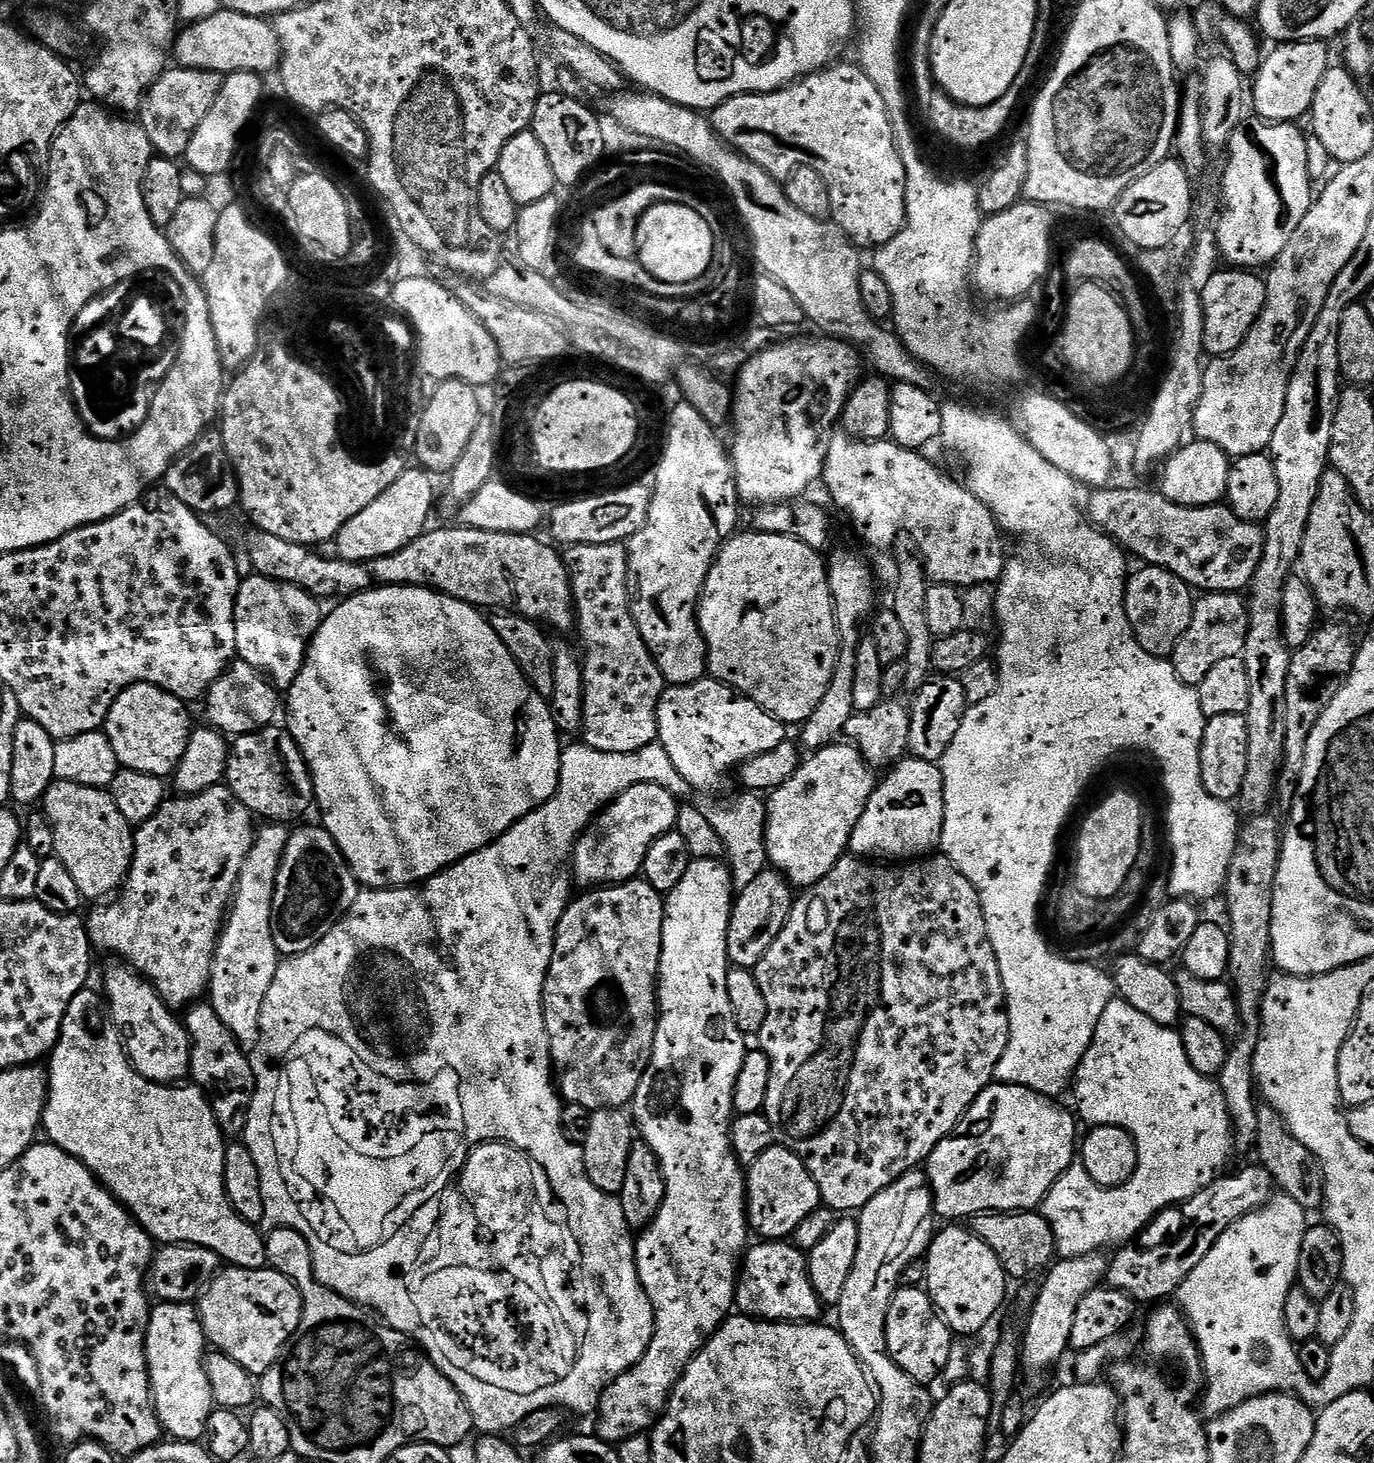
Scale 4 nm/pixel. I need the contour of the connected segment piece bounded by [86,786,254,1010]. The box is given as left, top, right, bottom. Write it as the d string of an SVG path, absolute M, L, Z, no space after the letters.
M226 786L211 788L197 796L177 795L175 799L165 799L164 805L158 810L158 814L154 814L154 818L150 818L135 829L132 865L128 871L127 880L124 881L115 899L111 901L113 904L109 908L100 908L104 906L93 907L96 909L89 916L86 916L86 923L88 926L88 937L92 939L92 947L97 953L117 952L125 960L121 961L133 973L139 974L155 988L156 993L158 993L169 1008L184 1010L197 1003L203 997L200 996L203 992L205 995L209 991L212 979L212 956L216 953L216 942L220 939L220 930L224 927L226 913L232 903L240 871L252 849L252 841L254 839L254 827L252 828L252 823L254 823L254 817L252 813L246 810L246 806L242 806L242 802L238 802L238 798L234 798L234 794Z

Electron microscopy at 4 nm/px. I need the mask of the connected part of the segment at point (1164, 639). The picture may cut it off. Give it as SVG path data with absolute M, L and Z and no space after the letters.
M1140 566L1137 572L1129 575L1128 585L1124 588L1124 609L1132 633L1142 650L1155 656L1171 657L1174 646L1178 646L1182 634L1186 634L1186 626L1190 626L1193 603L1193 589L1165 568Z

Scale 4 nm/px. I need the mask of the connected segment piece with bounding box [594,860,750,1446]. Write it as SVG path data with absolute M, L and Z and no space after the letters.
M693 860L690 870L686 870L682 882L674 886L674 890L667 893L664 902L664 925L662 926L662 954L660 955L660 978L658 981L658 1008L659 1016L656 1022L656 1037L654 1038L654 1050L652 1061L638 1086L636 1096L630 1105L630 1115L638 1129L639 1139L648 1143L650 1150L658 1158L662 1166L662 1174L666 1178L666 1198L658 1210L654 1222L649 1228L643 1229L636 1240L636 1269L638 1278L644 1287L646 1298L650 1298L650 1306L656 1311L654 1318L654 1334L646 1354L634 1367L623 1372L609 1388L605 1388L600 1396L600 1407L595 1413L596 1428L595 1435L599 1436L605 1444L618 1446L626 1438L643 1436L655 1425L656 1421L664 1414L668 1406L668 1400L672 1396L674 1386L682 1378L682 1374L688 1368L688 1363L695 1358L701 1348L708 1343L708 1340L720 1325L728 1319L733 1311L736 1302L736 1285L738 1273L742 1267L742 1261L749 1247L750 1225L748 1223L748 1197L746 1195L746 1172L738 1161L732 1149L732 1121L734 1119L734 1094L738 1082L738 1070L742 1070L742 1062L746 1055L746 1037L738 1030L738 1022L734 1022L734 1010L730 1010L730 997L726 994L726 978L730 971L728 955L726 954L726 930L730 926L730 914L732 913L732 902L734 899L734 888L731 888L733 873L727 863L720 860Z

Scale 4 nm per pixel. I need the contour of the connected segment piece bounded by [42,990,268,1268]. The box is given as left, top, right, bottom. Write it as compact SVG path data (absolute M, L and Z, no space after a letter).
M91 990L82 991L76 995L74 1002L70 1002L70 1006L62 1018L60 1037L58 1038L56 1047L52 1049L50 1059L46 1064L46 1071L48 1073L48 1103L44 1106L42 1125L46 1128L51 1143L57 1144L62 1150L66 1150L66 1154L70 1154L74 1158L81 1160L95 1174L97 1180L111 1192L113 1198L119 1200L131 1212L132 1217L147 1230L153 1241L159 1242L164 1246L169 1244L193 1244L194 1246L202 1246L206 1250L214 1250L214 1254L218 1254L225 1265L233 1268L265 1267L268 1259L266 1258L264 1236L261 1233L256 1233L259 1232L257 1225L246 1223L232 1209L228 1201L226 1186L224 1185L226 1137L221 1132L218 1122L214 1118L211 1100L208 1099L204 1089L199 1086L155 1084L152 1080L147 1080L146 1077L139 1076L131 1060L128 1059L127 1052L124 1051L124 1041L120 1039L119 1032L111 1026L100 1028L100 1016L96 1013L96 1007L99 1004L101 1007L102 996L99 991L96 992L91 992Z

